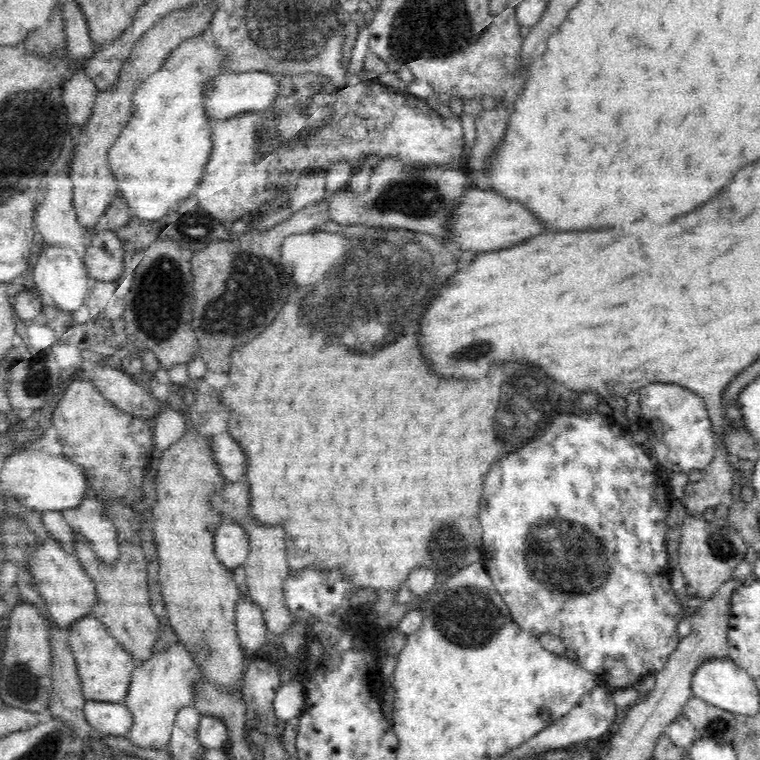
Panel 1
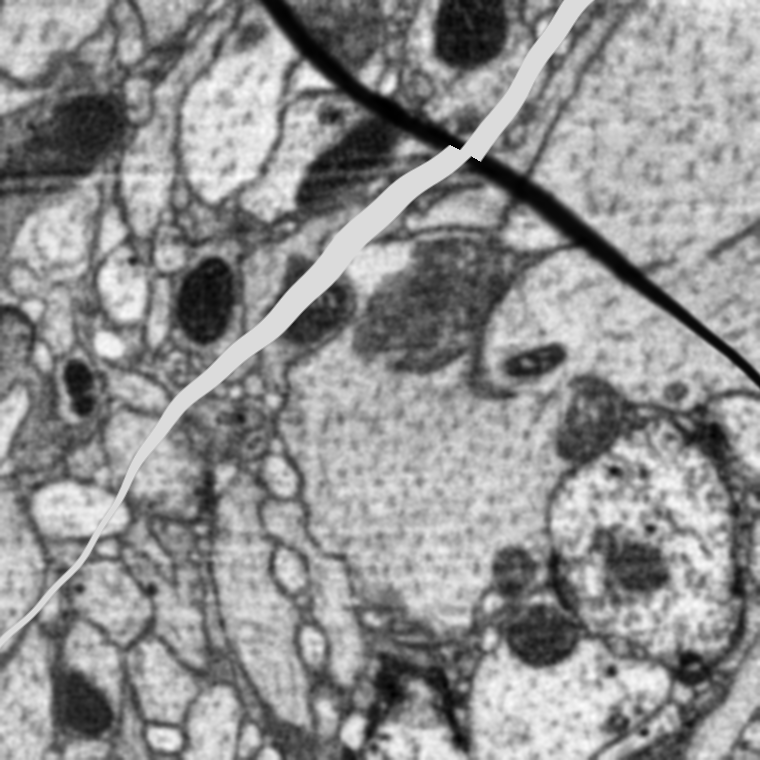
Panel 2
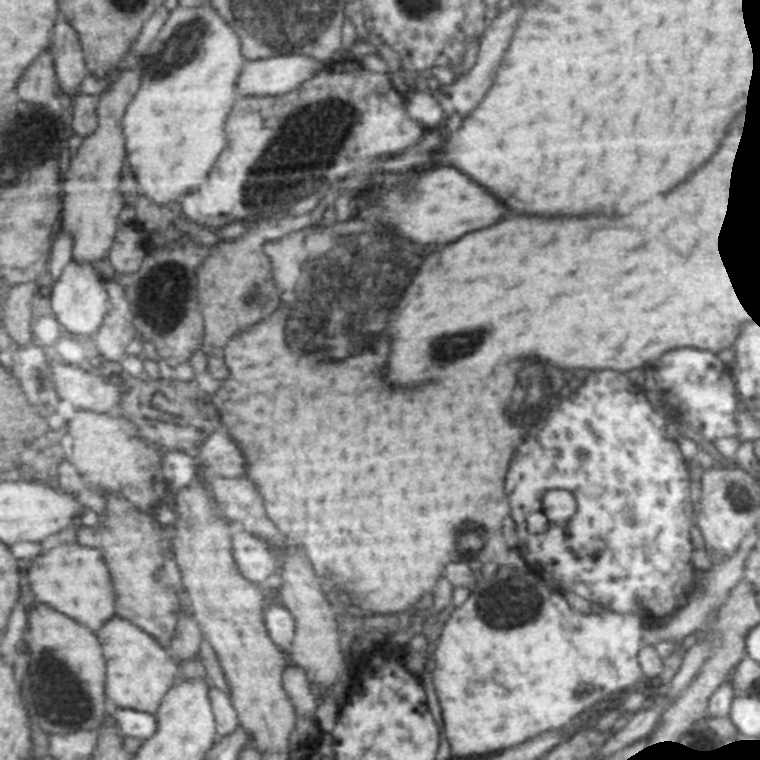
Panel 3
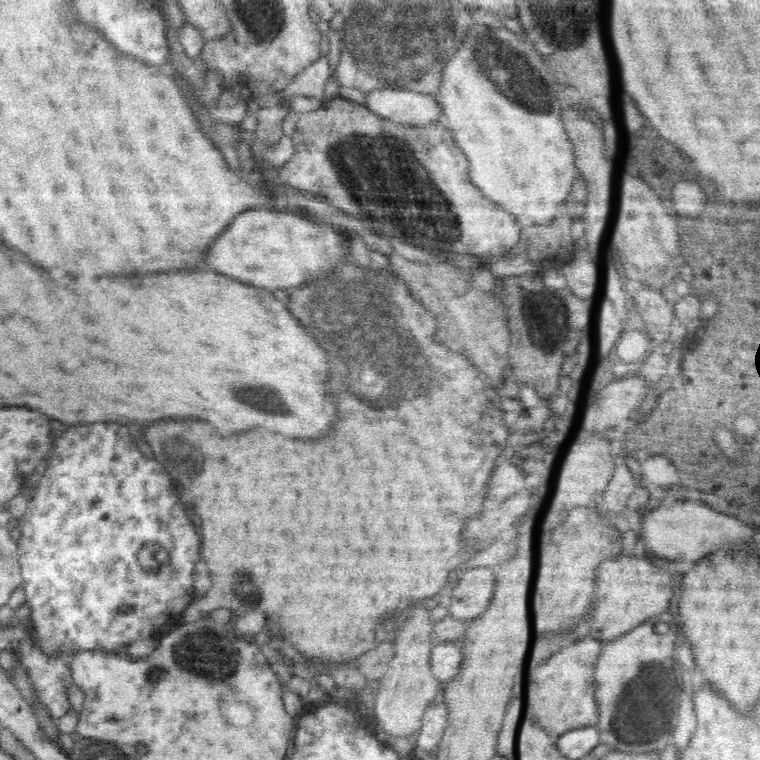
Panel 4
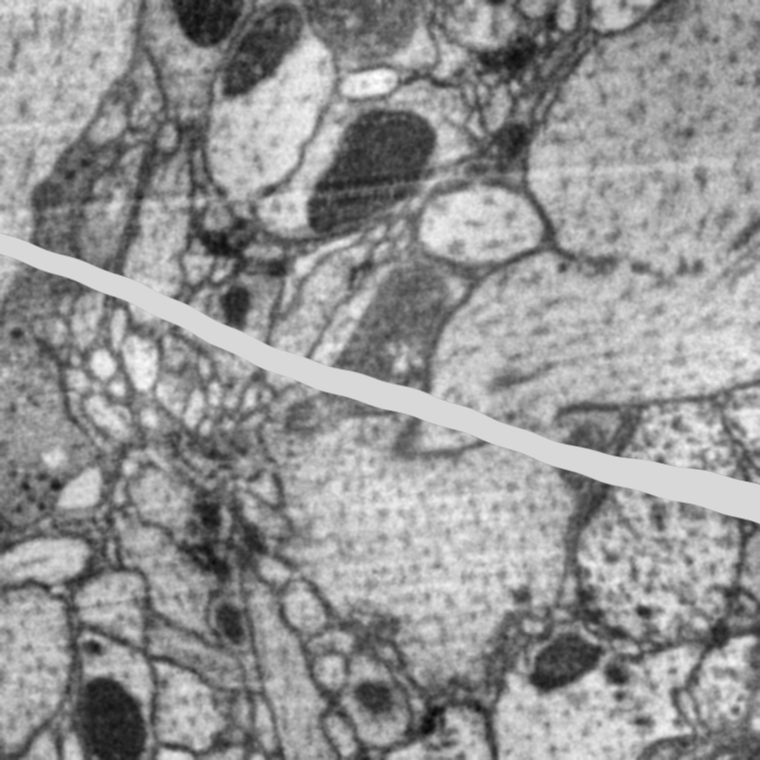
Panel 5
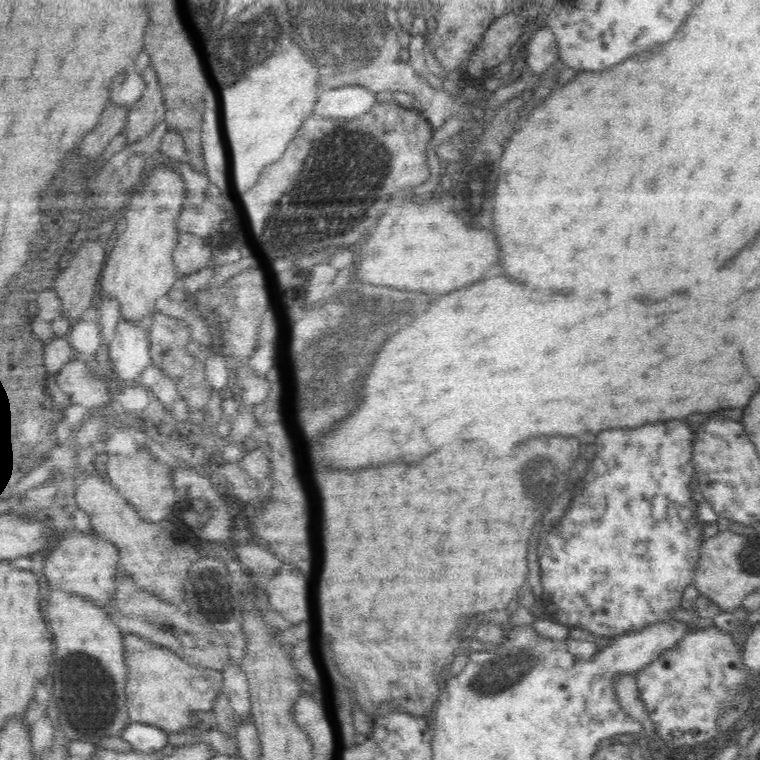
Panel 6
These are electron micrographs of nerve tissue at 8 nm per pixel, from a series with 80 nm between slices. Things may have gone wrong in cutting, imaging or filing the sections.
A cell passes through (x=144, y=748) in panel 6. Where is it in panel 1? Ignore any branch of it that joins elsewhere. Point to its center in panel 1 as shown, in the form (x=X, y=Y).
(x=109, y=718)

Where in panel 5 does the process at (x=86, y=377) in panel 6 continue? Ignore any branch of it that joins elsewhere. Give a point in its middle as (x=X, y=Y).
(x=116, y=420)

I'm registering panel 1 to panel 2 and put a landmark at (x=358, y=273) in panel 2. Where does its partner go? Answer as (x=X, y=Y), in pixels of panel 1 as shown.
(x=288, y=263)

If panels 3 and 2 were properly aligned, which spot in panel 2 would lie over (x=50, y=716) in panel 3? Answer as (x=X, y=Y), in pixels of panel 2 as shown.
(x=71, y=724)

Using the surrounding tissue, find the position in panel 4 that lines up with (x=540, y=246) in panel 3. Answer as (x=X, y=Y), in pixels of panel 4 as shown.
(x=154, y=292)

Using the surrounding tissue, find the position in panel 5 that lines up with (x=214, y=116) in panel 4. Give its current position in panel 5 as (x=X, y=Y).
(x=549, y=84)

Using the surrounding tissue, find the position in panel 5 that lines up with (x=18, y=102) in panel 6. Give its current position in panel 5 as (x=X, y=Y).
(x=19, y=113)

